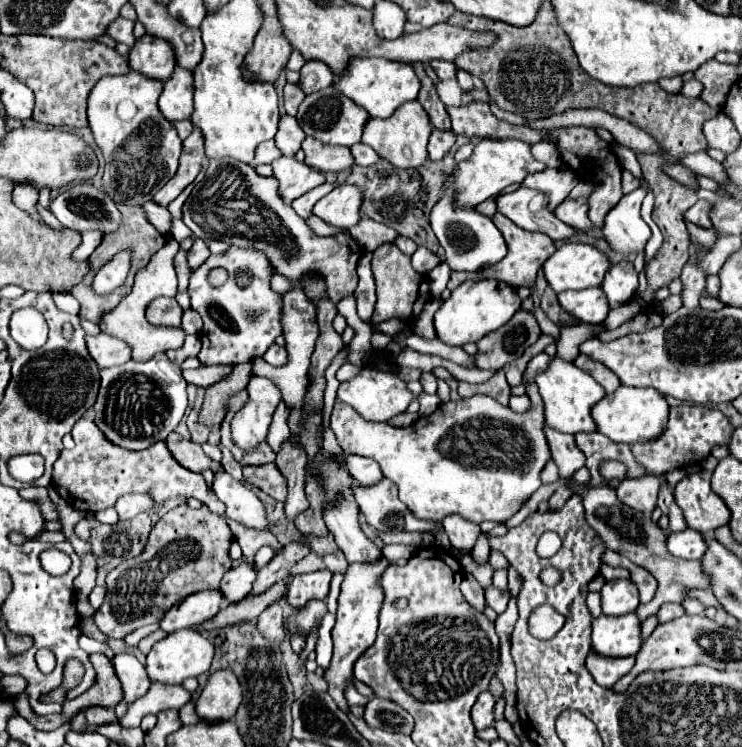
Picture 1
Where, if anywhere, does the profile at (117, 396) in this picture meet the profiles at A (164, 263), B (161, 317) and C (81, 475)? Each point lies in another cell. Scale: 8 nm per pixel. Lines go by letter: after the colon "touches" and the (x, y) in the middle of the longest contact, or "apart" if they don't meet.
A: touches (148, 359)
B: apart
C: touches (117, 444)

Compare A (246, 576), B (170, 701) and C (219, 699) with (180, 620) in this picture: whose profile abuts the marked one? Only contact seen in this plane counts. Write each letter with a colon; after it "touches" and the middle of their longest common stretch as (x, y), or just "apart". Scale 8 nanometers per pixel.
A: touches (222, 594)
B: apart
C: apart

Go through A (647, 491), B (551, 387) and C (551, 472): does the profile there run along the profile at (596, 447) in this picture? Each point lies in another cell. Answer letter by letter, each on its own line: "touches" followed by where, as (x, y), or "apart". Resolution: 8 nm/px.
A: touches (637, 476)
B: touches (585, 432)
C: apart

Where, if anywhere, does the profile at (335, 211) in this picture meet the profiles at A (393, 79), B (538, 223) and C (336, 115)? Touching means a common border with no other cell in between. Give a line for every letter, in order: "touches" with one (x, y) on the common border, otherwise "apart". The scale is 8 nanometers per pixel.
A: apart
B: apart
C: apart

